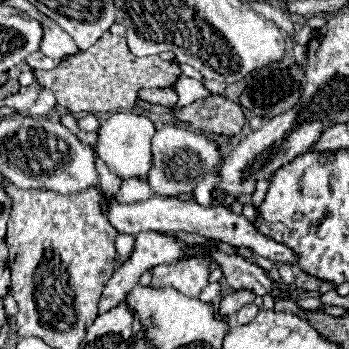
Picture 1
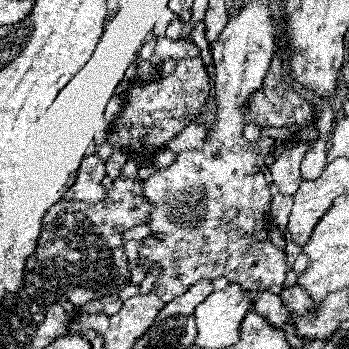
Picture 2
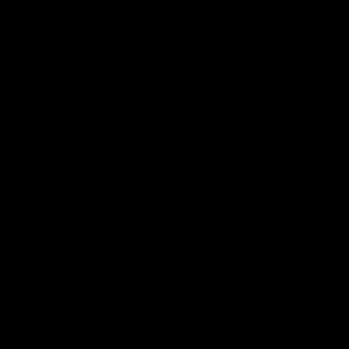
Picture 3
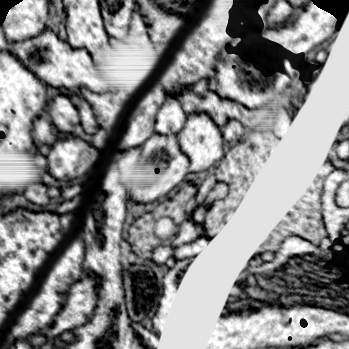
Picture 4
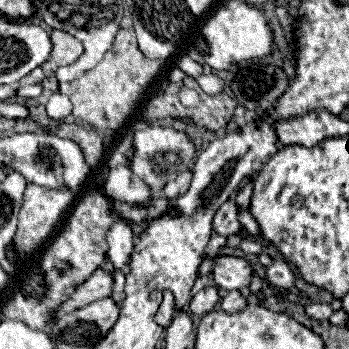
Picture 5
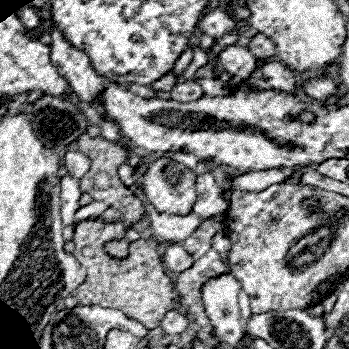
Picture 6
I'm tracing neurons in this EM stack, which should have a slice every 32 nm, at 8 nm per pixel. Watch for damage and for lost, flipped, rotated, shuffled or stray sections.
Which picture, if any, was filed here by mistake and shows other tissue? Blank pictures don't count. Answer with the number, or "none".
2

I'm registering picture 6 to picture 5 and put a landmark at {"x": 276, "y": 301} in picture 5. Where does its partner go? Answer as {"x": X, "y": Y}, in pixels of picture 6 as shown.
{"x": 239, "y": 15}

